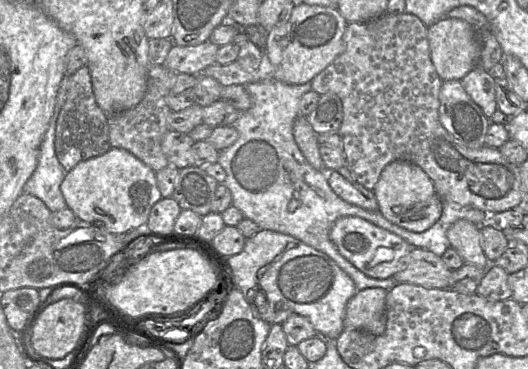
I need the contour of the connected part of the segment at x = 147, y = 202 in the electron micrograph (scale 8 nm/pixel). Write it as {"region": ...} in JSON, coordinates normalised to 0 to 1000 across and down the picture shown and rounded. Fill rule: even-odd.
{"region":[[[210,398],[189,423],[152,436],[125,472],[114,515],[148,596],[212,634],[231,634],[275,612],[286,564],[307,537],[294,477],[295,466],[250,415]]]}

